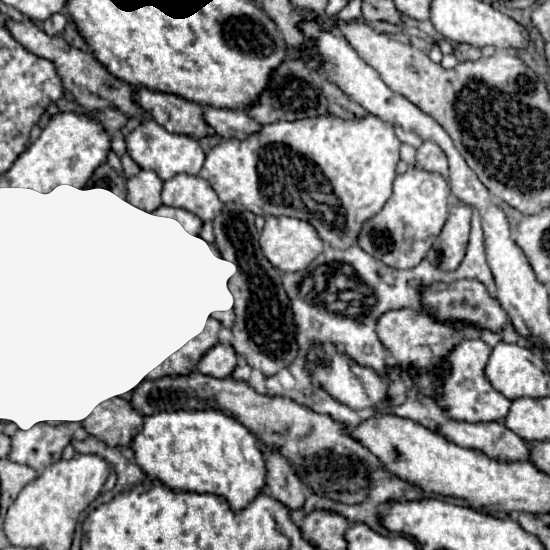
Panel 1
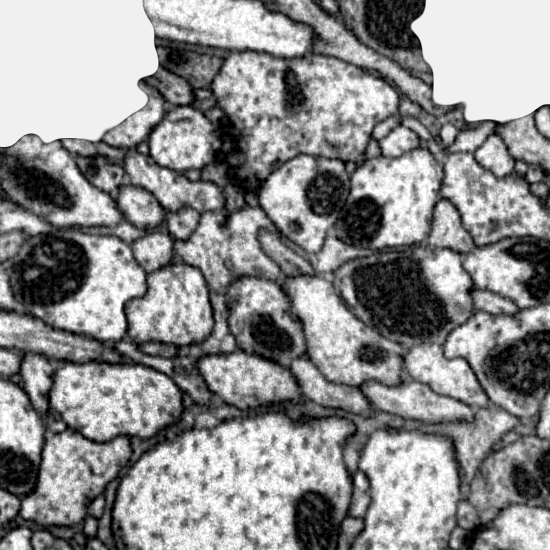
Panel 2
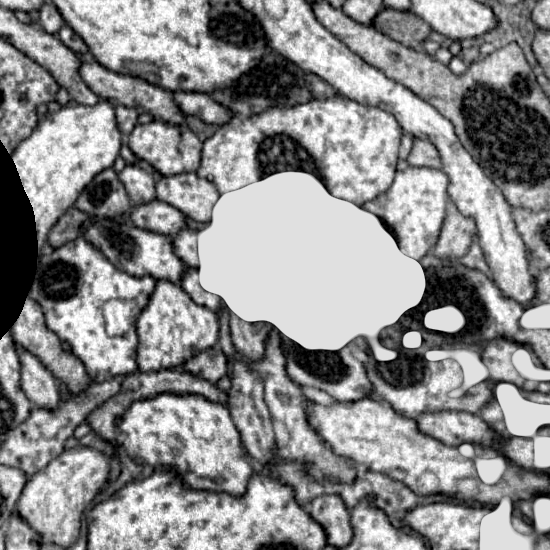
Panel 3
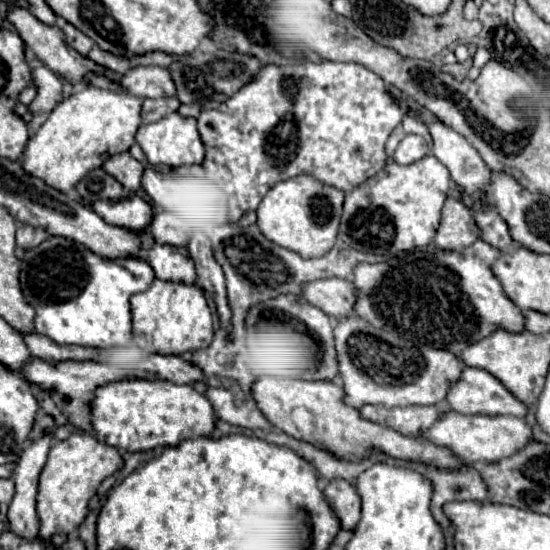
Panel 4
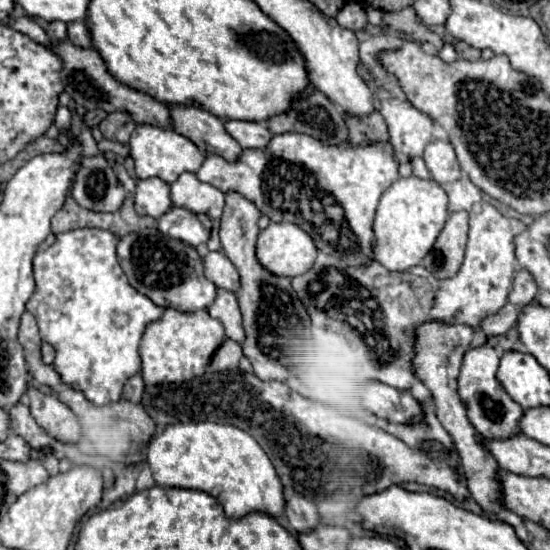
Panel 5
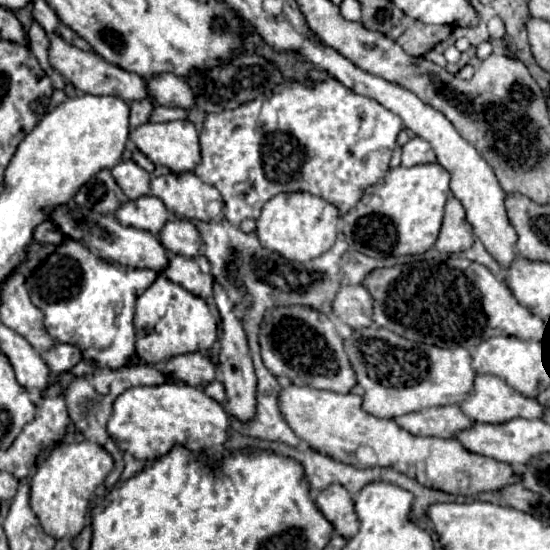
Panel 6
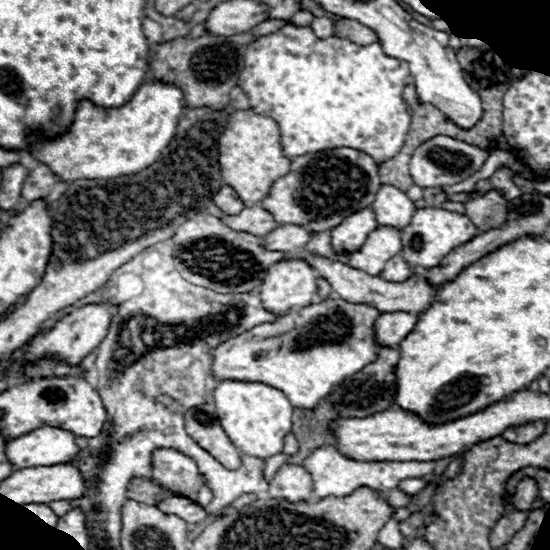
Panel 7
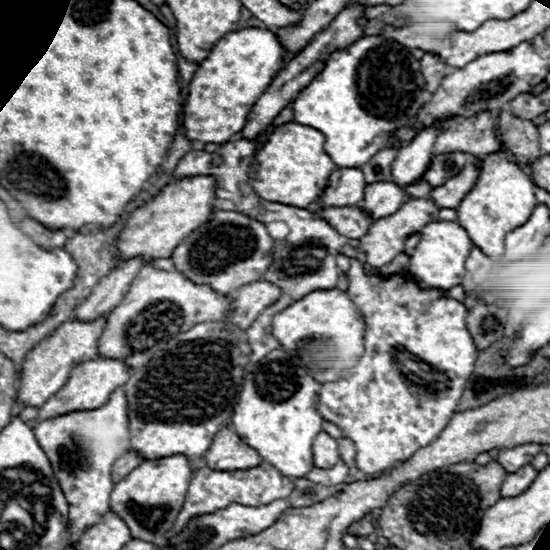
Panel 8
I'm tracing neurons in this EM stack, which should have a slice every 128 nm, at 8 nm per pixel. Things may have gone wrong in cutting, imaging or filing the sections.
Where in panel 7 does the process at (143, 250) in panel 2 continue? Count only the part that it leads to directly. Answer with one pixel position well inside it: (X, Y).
(258, 221)

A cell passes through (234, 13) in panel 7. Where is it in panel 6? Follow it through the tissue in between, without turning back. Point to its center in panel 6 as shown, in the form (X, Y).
(31, 371)

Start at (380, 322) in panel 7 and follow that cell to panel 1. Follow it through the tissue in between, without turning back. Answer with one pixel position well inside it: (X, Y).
(232, 124)

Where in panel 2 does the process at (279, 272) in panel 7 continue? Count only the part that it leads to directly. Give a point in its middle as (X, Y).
(303, 198)

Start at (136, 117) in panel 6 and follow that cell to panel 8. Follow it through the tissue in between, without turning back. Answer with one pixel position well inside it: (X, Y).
(480, 268)

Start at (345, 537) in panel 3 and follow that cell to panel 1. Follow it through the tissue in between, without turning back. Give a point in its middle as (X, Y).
(326, 529)

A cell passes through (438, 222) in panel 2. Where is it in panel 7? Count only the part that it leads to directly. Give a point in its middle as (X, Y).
(201, 424)

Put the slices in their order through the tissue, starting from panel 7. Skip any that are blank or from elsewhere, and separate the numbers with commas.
7, 5, 1, 3, 6, 4, 8, 2

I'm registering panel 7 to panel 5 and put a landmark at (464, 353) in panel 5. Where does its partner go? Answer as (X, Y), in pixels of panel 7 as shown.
(115, 402)

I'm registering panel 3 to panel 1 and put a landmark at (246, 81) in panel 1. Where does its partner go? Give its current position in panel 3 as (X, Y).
(246, 81)

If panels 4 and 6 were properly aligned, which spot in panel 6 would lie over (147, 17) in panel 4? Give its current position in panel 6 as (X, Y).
(147, 17)

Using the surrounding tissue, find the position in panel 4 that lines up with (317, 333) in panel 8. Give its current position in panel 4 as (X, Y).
(305, 210)

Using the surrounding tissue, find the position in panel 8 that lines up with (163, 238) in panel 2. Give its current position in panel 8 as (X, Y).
(362, 195)

